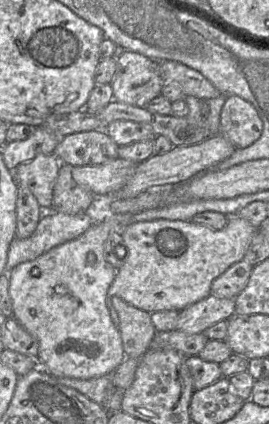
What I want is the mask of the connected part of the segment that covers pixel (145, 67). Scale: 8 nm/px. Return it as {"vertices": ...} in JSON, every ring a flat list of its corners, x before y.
{"vertices":[[125,51,118,59,111,82,113,101,145,107,161,95,164,80,158,61,141,54]]}

